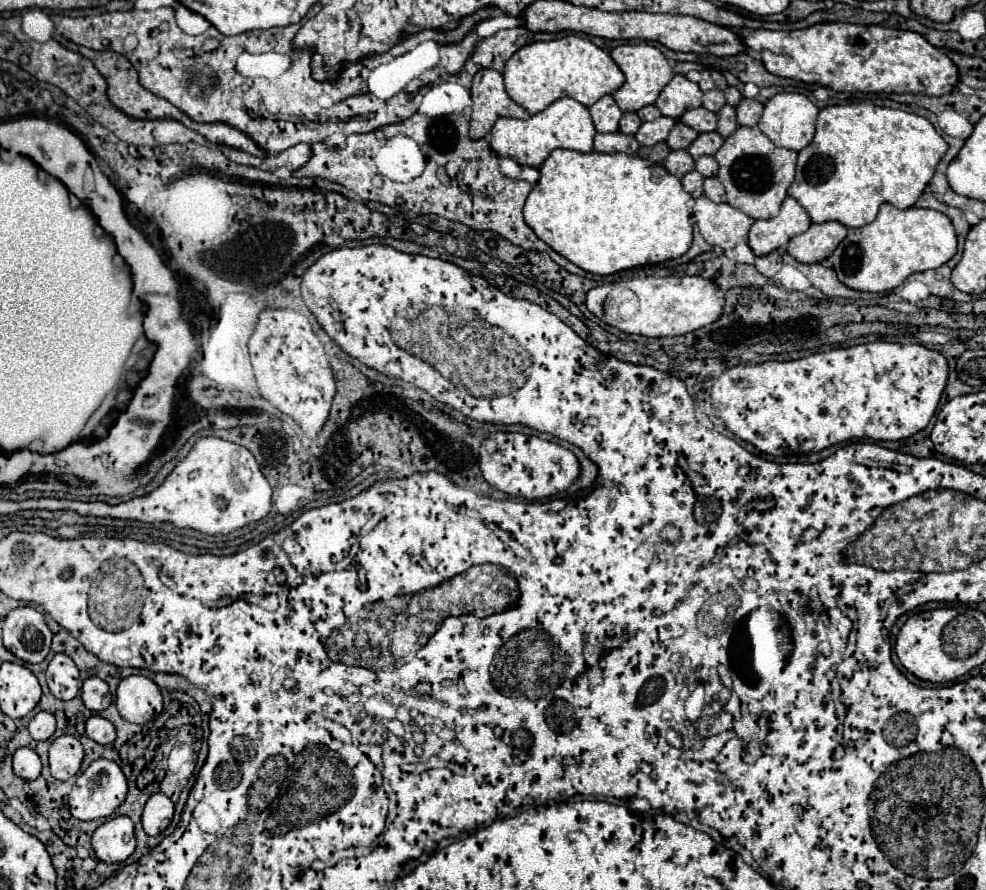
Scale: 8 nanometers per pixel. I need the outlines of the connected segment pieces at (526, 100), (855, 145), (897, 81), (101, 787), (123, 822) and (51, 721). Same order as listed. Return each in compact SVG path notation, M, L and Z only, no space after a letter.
M568 34L550 42L534 42L520 48L504 68L504 84L508 96L528 110L528 114L538 114L552 102L568 96L584 106L592 106L606 94L614 94L624 84L624 74L616 62L592 44L588 38Z
M854 101L843 105L826 106L818 114L816 136L812 144L800 150L796 180L788 188L788 194L796 198L800 206L804 206L812 222L822 224L828 220L836 220L848 228L862 228L876 218L878 208L884 202L900 210L912 208L914 202L924 192L924 188L928 186L946 150L948 144L944 142L944 138L922 116L894 108L880 108L870 102Z
M822 22L792 32L742 28L738 30L738 38L746 50L762 52L762 64L766 64L768 72L806 84L822 84L840 92L922 92L928 96L944 96L958 82L958 70L952 60L916 32L874 24Z
M96 760L76 778L76 784L72 786L72 790L68 794L70 814L78 820L108 818L124 802L126 792L128 792L128 784L126 784L126 778L124 778L120 766L114 764L112 760Z
M116 816L98 826L92 834L92 848L98 860L106 864L122 864L136 850L134 822L128 816Z
M38 712L30 724L28 730L34 740L48 740L56 732L56 718L50 712Z

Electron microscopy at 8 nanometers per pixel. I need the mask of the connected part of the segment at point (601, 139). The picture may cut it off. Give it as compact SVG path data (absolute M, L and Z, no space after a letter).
M612 132L612 134L596 134L594 136L594 150L596 152L624 152L624 154L636 154L640 148L638 140L634 136L622 134L622 132Z

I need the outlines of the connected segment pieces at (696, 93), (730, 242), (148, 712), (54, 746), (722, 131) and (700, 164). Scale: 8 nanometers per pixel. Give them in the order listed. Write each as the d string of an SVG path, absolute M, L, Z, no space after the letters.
M676 74L660 92L660 96L656 100L656 108L664 116L678 120L682 116L682 112L702 106L702 96L703 92L698 88L698 84Z
M706 196L696 198L694 218L704 240L722 250L732 250L734 244L746 242L754 218L732 208L730 204L716 204Z
M128 676L118 684L116 706L124 720L144 724L162 712L162 694L154 680L146 676Z
M60 736L50 744L50 772L56 780L72 778L84 760L84 748L74 736Z
M726 104L720 112L718 112L718 134L720 136L730 136L734 130L738 128L738 122L736 122L736 108Z
M702 156L696 160L696 170L708 178L708 176L716 176L718 174L718 162L712 156Z

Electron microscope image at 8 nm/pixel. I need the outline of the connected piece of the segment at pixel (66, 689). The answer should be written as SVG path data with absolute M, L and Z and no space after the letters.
M56 654L48 662L46 682L56 698L72 700L74 696L78 696L78 692L80 692L78 678L80 678L80 672L78 672L74 660L70 660L70 656Z

